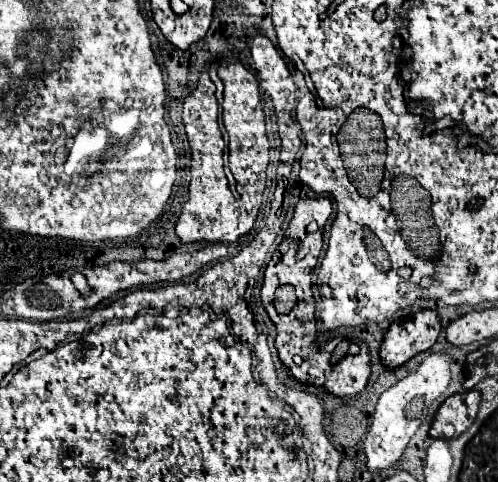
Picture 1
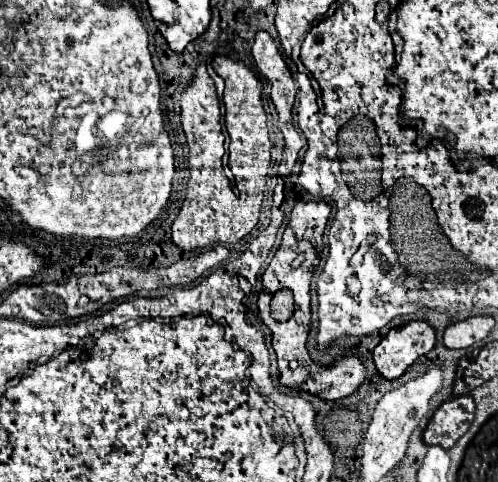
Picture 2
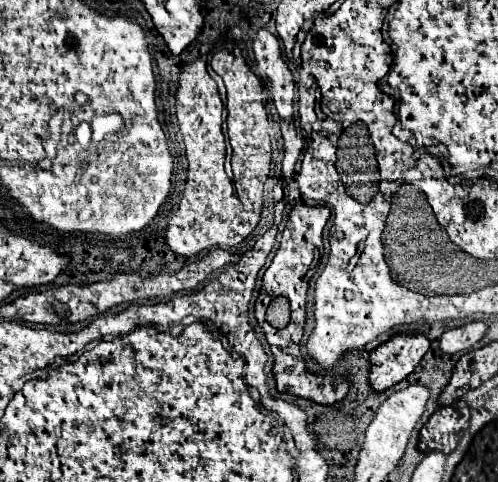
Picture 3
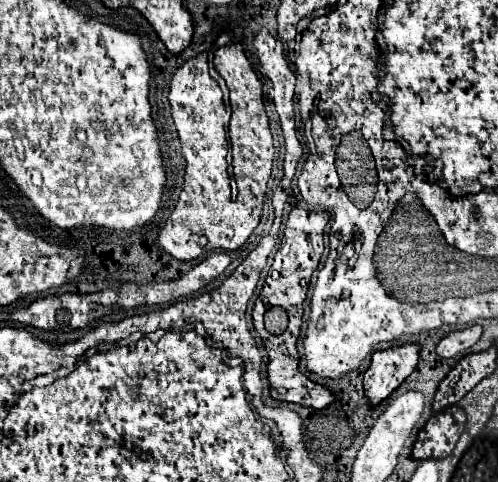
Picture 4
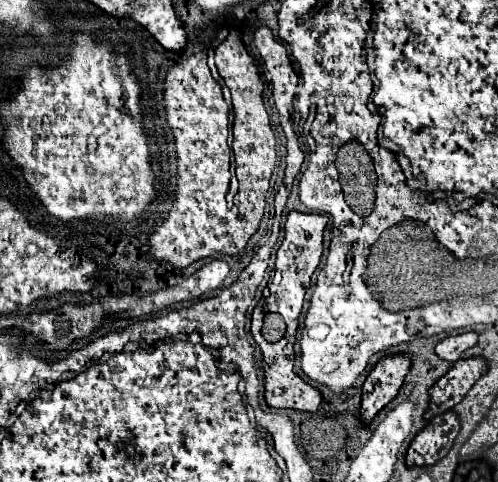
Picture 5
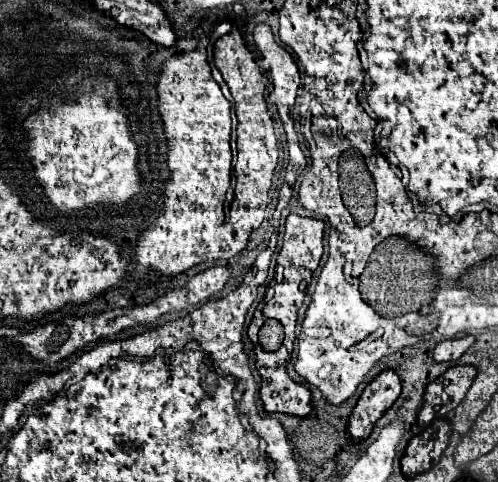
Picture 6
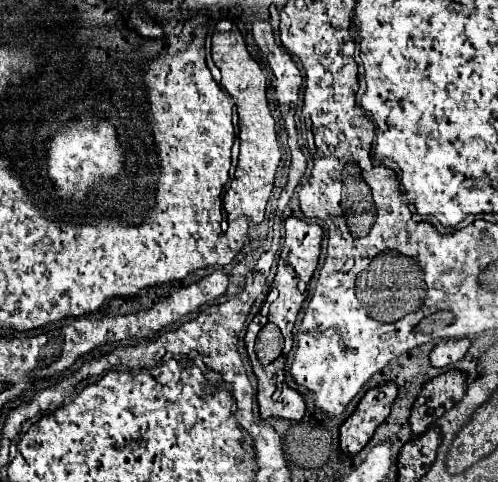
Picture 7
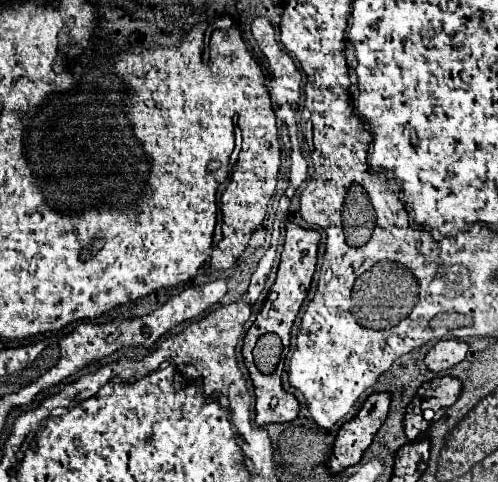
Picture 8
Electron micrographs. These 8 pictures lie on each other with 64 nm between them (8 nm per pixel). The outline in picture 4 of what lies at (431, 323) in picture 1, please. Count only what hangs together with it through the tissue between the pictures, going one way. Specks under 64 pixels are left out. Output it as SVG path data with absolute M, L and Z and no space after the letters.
M416 344L394 346L372 354L372 364L364 372L364 394L370 406L386 400L416 368L420 348Z

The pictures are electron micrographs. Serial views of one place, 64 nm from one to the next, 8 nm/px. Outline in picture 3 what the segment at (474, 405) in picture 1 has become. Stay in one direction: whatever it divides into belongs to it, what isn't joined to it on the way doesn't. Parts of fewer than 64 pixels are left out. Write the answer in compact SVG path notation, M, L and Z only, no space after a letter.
M462 400L438 408L430 416L426 426L422 426L420 430L418 450L450 454L458 446L458 440L462 432L468 428L468 424L470 424L470 412Z

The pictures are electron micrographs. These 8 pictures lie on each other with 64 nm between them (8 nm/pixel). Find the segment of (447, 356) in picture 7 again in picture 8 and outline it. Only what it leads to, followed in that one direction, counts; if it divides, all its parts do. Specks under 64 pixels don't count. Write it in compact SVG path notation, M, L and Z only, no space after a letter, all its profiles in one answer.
M440 340L440 342L436 342L436 346L430 348L430 352L424 358L424 364L432 372L442 372L442 370L448 370L448 368L456 366L458 362L462 362L466 352L468 352L466 342Z

